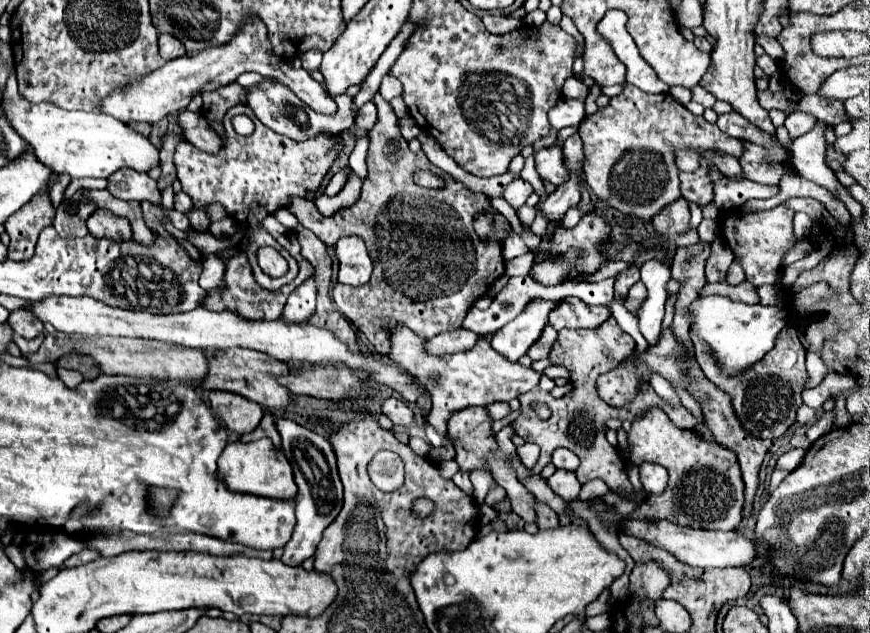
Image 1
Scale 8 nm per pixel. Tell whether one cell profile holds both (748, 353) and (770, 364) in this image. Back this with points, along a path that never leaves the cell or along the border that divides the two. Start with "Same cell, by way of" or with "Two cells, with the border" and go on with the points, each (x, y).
Two cells, with the border (710, 346), (710, 350), (717, 357), (722, 370), (725, 370), (728, 374), (739, 374), (757, 361), (760, 361), (773, 349), (778, 336), (786, 328)

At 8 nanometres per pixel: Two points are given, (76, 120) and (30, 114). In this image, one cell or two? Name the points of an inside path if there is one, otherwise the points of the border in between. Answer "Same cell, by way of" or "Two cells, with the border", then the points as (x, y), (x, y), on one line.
Same cell, by way of (53, 120)

